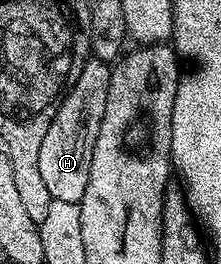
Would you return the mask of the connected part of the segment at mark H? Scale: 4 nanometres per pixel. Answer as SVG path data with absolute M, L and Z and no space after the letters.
M95 57L89 58L77 70L76 80L64 92L64 100L56 111L46 137L38 144L38 173L50 189L52 200L79 203L86 193L86 181L90 181L90 161L94 157L94 145L98 141L98 129L106 113L106 97L110 93L112 67Z

